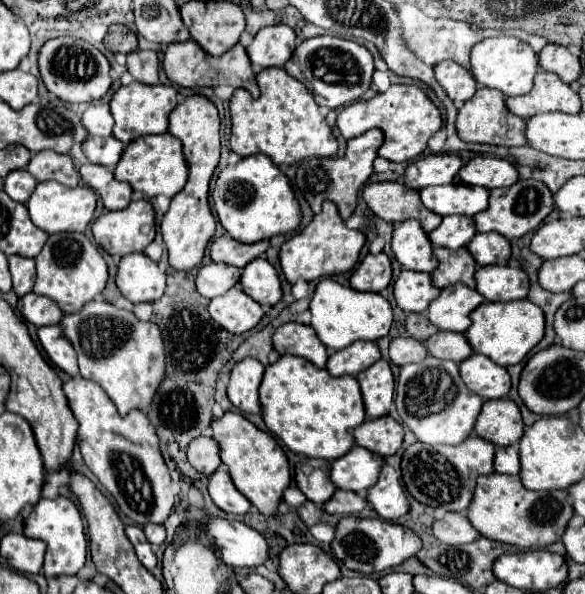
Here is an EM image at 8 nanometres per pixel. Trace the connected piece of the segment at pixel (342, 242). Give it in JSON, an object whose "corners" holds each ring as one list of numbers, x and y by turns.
{"corners":[[323,201,323,211,315,215,315,219,297,235,293,235,283,247,281,247,281,269,287,277,287,281,293,285,297,279,313,281,327,275,347,273,351,271,357,261,359,253,365,245,365,235,359,229,349,229,343,221,343,217,337,211,337,205,333,201]]}

